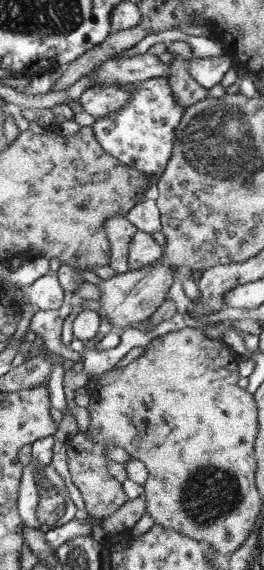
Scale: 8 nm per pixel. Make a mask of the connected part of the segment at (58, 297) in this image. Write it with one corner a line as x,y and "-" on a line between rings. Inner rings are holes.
55,273
43,274
29,285
28,288
21,288
23,300
26,303
42,311
56,310
62,306
64,292

